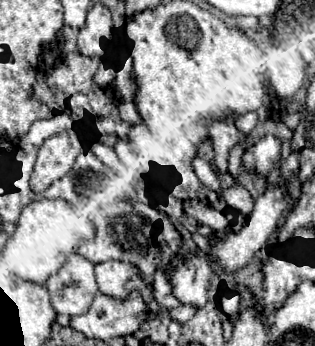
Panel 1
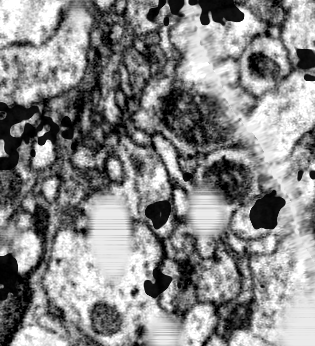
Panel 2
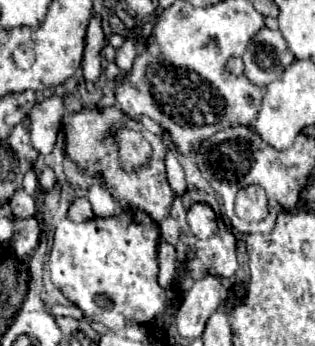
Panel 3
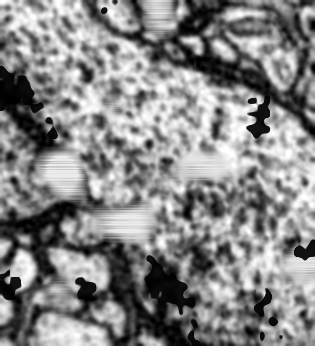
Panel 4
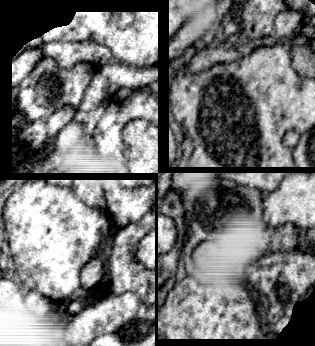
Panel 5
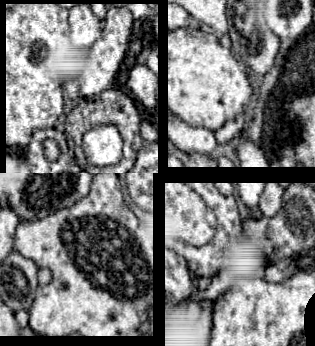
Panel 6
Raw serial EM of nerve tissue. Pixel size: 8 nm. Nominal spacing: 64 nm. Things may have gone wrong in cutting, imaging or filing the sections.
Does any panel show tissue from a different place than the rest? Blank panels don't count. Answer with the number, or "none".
4

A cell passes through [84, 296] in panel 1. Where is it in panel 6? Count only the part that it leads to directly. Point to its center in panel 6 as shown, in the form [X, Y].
[15, 279]

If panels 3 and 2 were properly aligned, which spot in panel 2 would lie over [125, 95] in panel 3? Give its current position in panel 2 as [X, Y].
[128, 112]

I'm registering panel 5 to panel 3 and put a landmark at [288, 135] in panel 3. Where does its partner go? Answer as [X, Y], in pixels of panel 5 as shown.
[277, 222]

